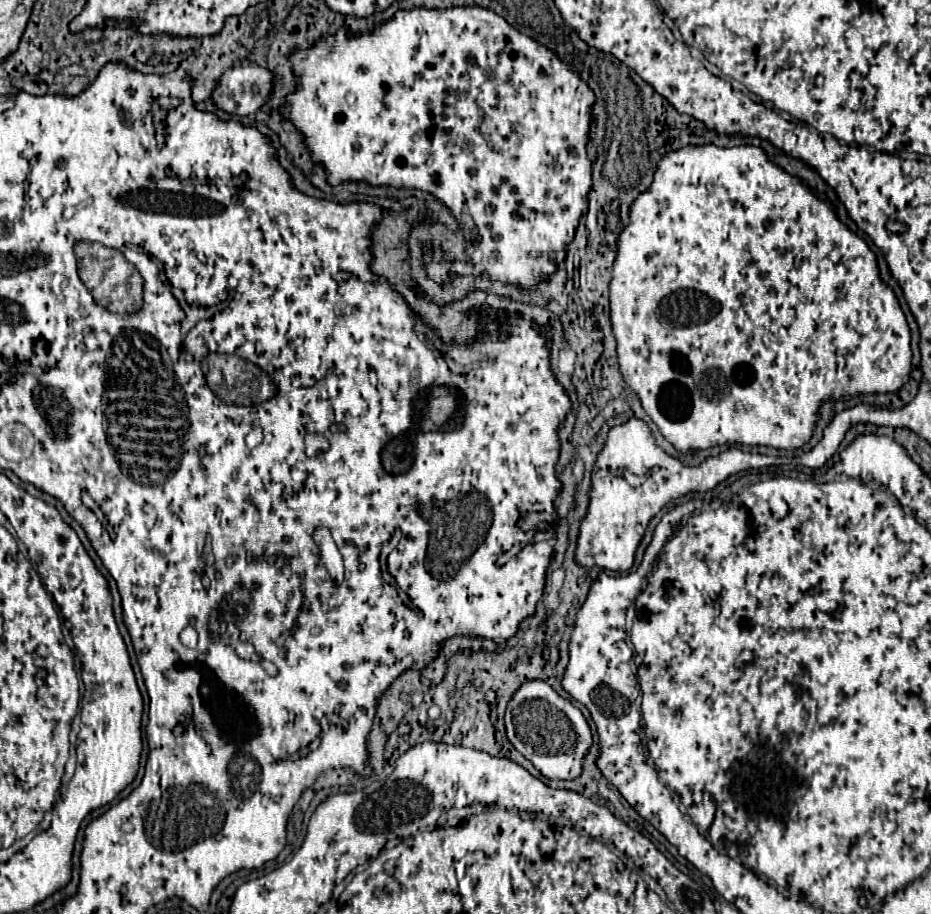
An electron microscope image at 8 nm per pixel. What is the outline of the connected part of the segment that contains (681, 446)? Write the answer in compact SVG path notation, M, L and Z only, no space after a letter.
M688 144L680 150L668 150L660 158L652 184L632 202L628 226L618 234L610 280L610 320L624 382L640 398L642 408L658 426L660 434L684 454L722 444L770 446L776 450L802 448L812 438L824 400L850 400L858 394L898 392L912 372L910 328L896 294L880 278L876 254L860 236L838 220L826 196L818 198L800 178L774 164L758 146L720 148L714 144Z

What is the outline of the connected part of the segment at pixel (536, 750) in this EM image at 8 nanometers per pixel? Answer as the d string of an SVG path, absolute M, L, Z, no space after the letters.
M532 680L532 682L524 682L520 686L520 690L512 696L508 708L506 708L506 728L508 728L508 740L512 742L512 746L526 758L530 760L546 778L558 778L558 780L574 780L580 776L582 772L582 764L584 758L590 752L592 746L592 732L590 726L586 722L586 718L582 716L582 712L572 706L570 700L562 698L560 694L556 694L552 690L550 684L546 684L544 680Z

